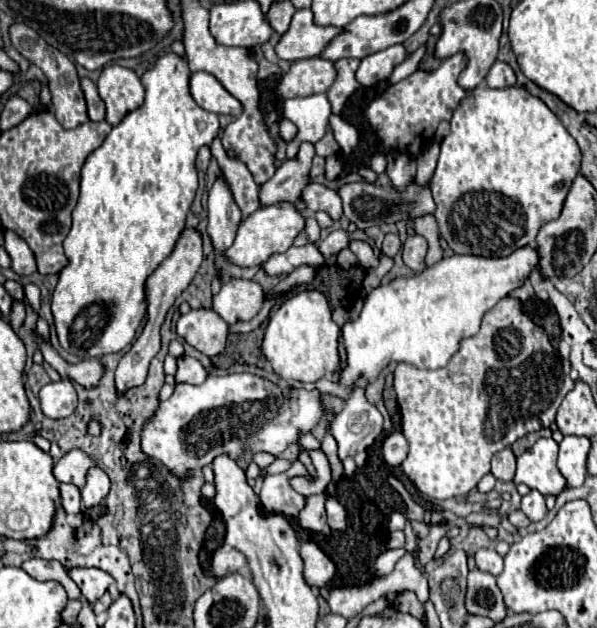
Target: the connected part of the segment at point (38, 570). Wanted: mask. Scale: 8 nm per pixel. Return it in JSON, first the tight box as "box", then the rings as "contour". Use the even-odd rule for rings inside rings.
{"box":[21,557,81,599],"contour":[[[33,557],[33,559],[23,561],[21,569],[27,571],[31,577],[35,577],[35,579],[39,579],[39,581],[49,581],[49,579],[59,581],[59,583],[67,589],[69,599],[77,599],[77,597],[81,597],[81,591],[79,591],[77,583],[67,575],[65,567],[63,567],[59,561],[45,561],[45,559],[37,559],[37,557]]]}

